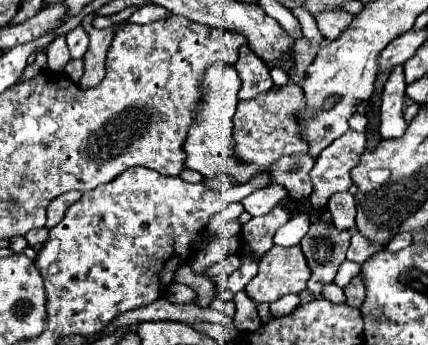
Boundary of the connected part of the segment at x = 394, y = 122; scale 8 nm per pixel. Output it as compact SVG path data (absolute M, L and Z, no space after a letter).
M395 66L391 76L385 82L383 102L381 102L379 134L381 134L383 140L401 138L407 130L407 122L403 118L403 100L405 100L403 66Z

